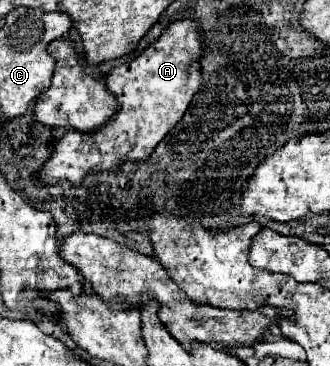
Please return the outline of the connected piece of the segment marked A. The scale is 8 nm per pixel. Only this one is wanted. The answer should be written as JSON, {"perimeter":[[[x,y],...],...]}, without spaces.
{"perimeter":[[[191,20],[173,22],[153,44],[137,58],[113,68],[104,82],[116,97],[119,110],[107,124],[89,132],[67,130],[55,144],[49,160],[37,170],[39,184],[57,184],[69,180],[81,184],[91,172],[113,170],[129,160],[147,160],[165,134],[181,120],[189,100],[201,84],[199,72],[201,34]]]}

